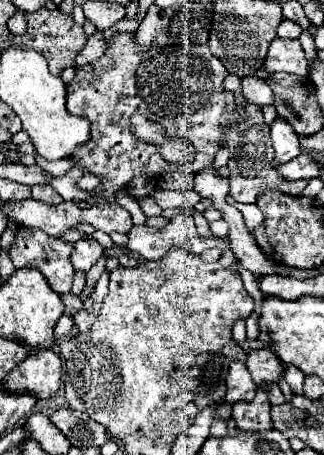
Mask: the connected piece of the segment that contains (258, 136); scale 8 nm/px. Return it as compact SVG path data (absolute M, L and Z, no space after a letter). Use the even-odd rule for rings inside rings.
M245 101L243 105L235 105L235 109L229 113L227 121L223 123L223 143L231 153L231 159L227 163L231 175L229 175L229 185L231 185L231 195L237 203L255 203L257 195L267 189L277 189L281 192L300 196L307 186L307 180L285 181L277 171L273 169L273 145L269 139L269 125L263 121L261 107Z

